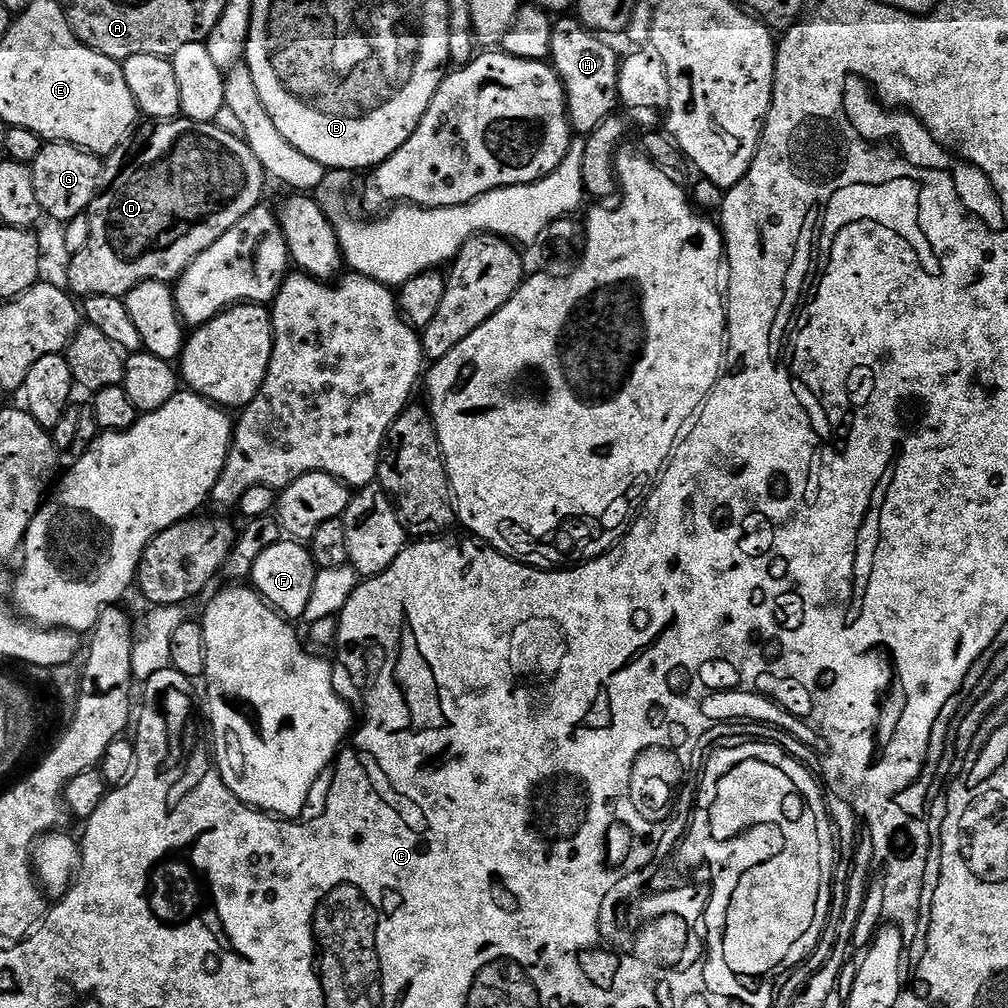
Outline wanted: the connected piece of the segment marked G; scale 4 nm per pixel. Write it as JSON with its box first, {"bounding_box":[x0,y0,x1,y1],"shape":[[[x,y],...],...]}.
{"bounding_box":[30,140,101,222],"shape":[[[61,140],[41,143],[30,167],[34,178],[34,195],[38,197],[40,211],[45,217],[49,216],[57,222],[69,220],[85,211],[100,186],[101,157],[76,144],[67,144]]]}

